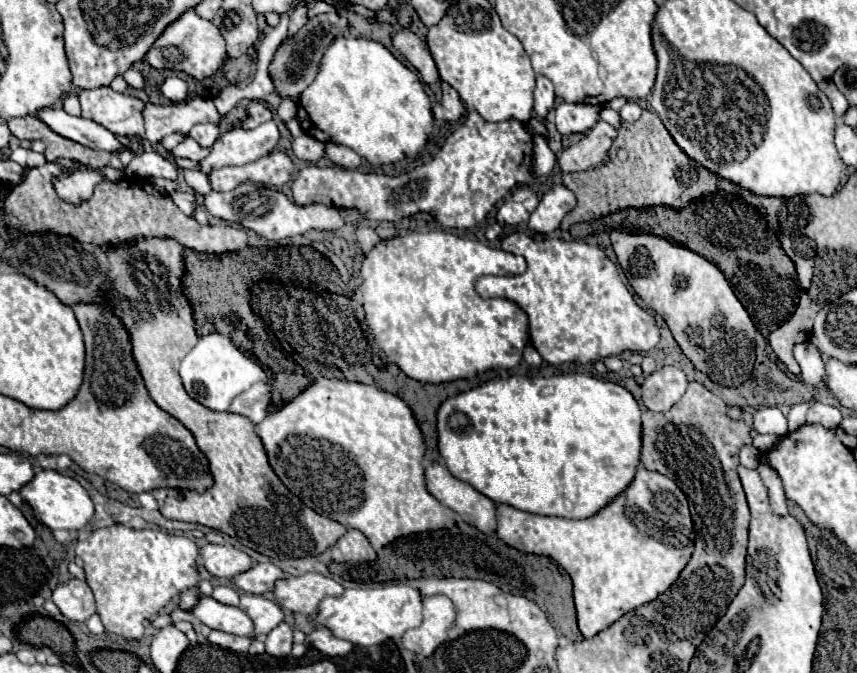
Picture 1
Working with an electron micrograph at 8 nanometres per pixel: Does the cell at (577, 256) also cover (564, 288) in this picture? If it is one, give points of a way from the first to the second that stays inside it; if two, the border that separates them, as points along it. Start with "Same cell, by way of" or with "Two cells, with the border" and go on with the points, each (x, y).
Same cell, by way of (574, 277)

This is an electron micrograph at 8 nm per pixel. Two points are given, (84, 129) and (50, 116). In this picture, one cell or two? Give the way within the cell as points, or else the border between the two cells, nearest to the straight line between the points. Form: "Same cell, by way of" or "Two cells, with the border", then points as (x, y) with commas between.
Same cell, by way of (71, 122)

